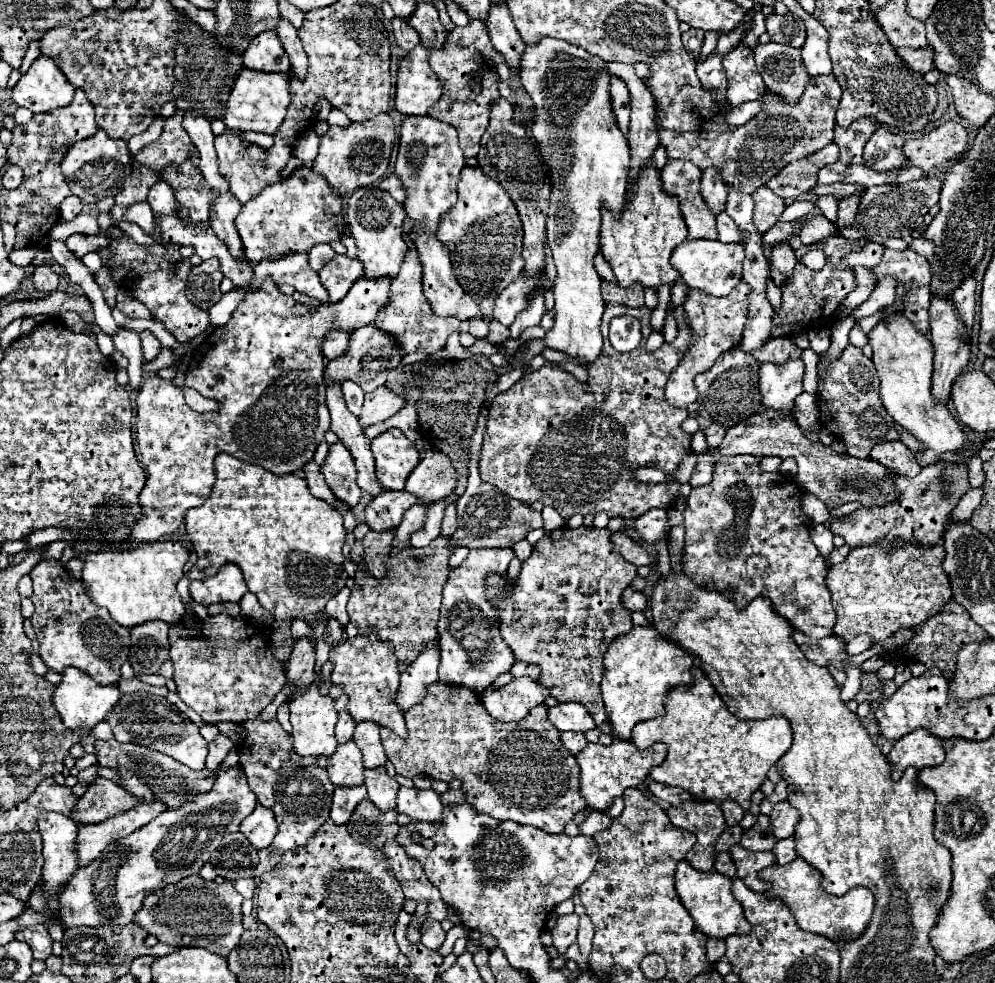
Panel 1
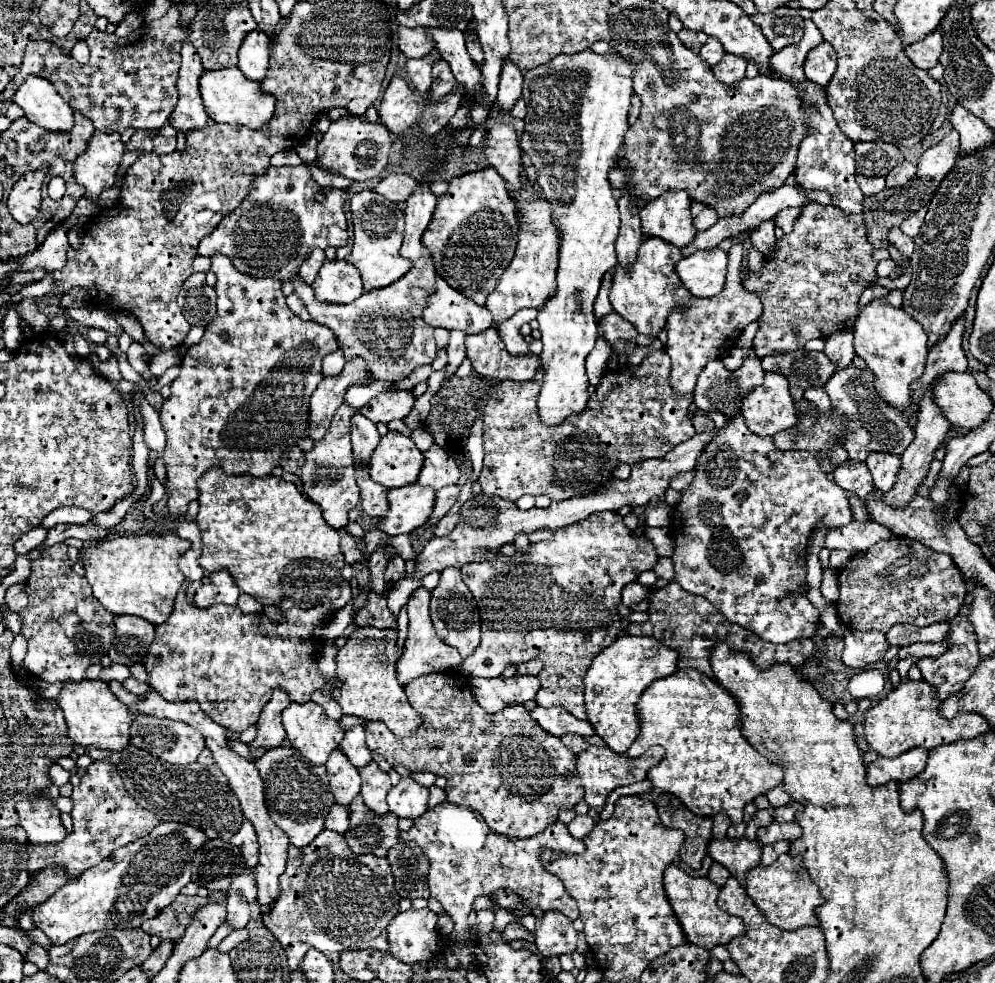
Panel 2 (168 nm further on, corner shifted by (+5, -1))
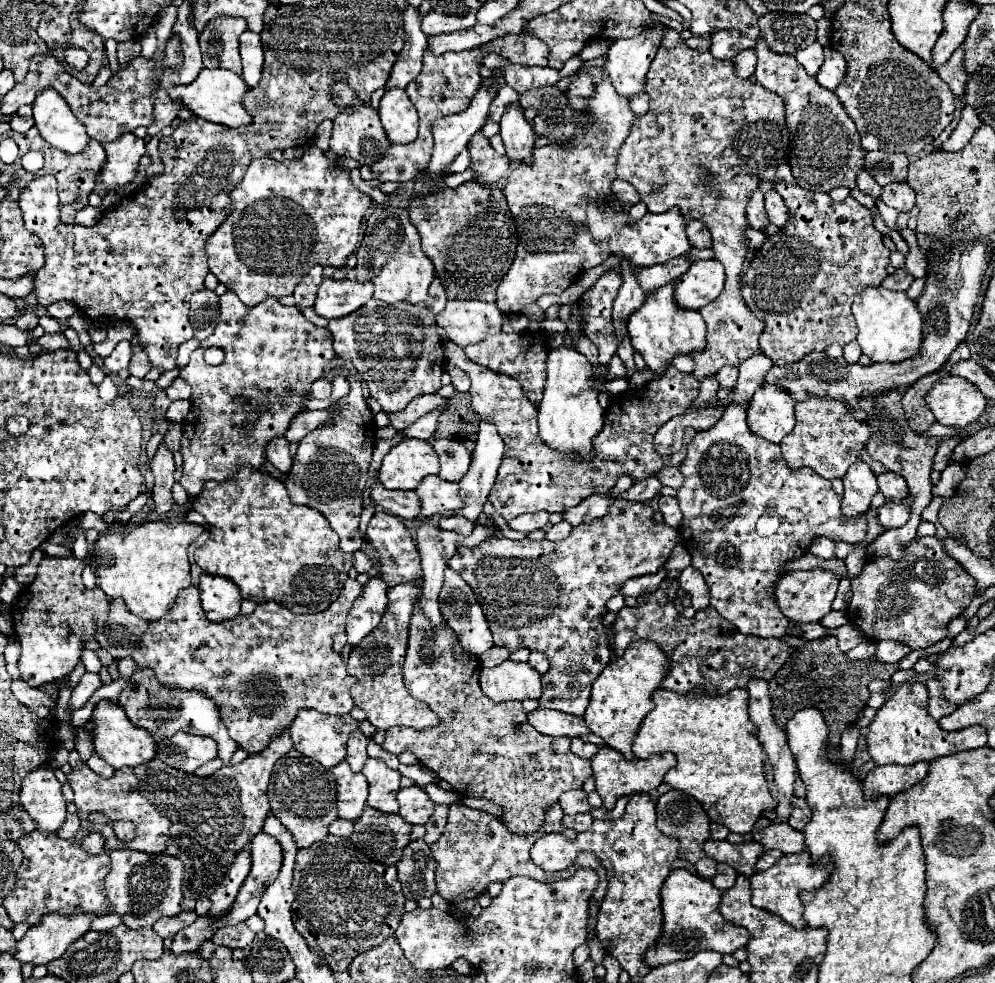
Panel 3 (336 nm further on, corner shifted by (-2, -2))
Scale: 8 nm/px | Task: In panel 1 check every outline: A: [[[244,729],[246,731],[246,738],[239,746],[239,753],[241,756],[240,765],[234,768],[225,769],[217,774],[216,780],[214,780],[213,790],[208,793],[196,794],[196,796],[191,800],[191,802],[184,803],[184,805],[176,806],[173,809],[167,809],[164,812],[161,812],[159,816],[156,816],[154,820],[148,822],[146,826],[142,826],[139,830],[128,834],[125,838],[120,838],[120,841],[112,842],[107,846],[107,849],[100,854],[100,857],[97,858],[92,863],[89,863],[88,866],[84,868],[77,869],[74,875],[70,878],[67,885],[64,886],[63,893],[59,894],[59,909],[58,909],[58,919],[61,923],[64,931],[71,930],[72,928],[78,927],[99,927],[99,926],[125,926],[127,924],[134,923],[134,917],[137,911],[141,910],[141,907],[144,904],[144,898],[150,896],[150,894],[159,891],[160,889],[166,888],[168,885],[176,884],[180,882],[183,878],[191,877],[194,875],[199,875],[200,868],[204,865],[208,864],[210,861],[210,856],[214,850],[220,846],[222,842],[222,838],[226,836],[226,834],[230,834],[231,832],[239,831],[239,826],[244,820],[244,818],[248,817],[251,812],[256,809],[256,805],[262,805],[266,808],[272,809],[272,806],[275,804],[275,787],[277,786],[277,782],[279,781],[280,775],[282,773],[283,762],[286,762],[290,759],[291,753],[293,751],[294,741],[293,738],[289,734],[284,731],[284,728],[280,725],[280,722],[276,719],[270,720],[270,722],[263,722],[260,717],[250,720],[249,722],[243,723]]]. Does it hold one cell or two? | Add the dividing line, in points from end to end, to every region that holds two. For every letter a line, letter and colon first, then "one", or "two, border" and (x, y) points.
A: two, border (240, 764), (247, 784), (258, 803)

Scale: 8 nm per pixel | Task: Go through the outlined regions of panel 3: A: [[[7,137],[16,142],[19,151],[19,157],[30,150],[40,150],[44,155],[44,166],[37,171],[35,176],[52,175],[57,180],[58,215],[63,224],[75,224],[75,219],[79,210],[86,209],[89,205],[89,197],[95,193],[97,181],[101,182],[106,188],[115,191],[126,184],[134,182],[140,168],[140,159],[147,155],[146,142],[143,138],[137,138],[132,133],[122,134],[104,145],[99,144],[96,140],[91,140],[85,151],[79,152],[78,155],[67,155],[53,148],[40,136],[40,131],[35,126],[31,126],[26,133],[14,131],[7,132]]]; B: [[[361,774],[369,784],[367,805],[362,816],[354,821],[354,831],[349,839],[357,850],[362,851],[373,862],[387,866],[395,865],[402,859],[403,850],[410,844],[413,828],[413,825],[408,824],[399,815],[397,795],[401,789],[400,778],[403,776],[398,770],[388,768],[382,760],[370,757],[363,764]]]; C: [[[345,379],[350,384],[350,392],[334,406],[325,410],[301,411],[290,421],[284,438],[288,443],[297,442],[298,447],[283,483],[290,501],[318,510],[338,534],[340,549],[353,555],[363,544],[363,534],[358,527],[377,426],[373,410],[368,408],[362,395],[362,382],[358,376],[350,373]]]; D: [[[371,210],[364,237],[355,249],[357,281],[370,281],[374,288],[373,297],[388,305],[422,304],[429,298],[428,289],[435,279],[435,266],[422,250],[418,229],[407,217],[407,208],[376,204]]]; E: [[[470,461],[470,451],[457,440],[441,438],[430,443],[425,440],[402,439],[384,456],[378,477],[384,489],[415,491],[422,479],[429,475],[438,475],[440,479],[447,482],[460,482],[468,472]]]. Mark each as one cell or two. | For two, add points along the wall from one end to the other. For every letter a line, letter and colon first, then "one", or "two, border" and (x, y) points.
A: two, border (103, 145), (106, 157), (100, 170), (100, 179)
B: two, border (367, 805), (386, 813), (398, 813)
C: two, border (334, 406), (334, 413), (329, 420), (304, 435), (297, 442)
D: one
E: two, border (433, 443), (432, 447), (440, 464), (437, 474)

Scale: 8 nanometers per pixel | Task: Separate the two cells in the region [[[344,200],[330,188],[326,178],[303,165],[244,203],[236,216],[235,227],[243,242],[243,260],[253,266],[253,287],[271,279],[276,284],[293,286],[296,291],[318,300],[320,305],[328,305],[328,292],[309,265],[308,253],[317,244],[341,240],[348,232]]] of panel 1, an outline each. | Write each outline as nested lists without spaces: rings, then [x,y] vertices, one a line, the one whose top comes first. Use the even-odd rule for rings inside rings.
[[[304,165],[281,181],[266,186],[241,206],[235,219],[236,230],[243,242],[243,260],[254,266],[265,259],[309,253],[317,244],[341,240],[348,232],[344,200],[330,188],[326,178]]]
[[[308,253],[289,254],[257,263],[253,266],[253,287],[262,284],[264,279],[271,279],[280,285],[289,284],[296,291],[318,300],[320,305],[329,304],[328,292],[309,265]]]

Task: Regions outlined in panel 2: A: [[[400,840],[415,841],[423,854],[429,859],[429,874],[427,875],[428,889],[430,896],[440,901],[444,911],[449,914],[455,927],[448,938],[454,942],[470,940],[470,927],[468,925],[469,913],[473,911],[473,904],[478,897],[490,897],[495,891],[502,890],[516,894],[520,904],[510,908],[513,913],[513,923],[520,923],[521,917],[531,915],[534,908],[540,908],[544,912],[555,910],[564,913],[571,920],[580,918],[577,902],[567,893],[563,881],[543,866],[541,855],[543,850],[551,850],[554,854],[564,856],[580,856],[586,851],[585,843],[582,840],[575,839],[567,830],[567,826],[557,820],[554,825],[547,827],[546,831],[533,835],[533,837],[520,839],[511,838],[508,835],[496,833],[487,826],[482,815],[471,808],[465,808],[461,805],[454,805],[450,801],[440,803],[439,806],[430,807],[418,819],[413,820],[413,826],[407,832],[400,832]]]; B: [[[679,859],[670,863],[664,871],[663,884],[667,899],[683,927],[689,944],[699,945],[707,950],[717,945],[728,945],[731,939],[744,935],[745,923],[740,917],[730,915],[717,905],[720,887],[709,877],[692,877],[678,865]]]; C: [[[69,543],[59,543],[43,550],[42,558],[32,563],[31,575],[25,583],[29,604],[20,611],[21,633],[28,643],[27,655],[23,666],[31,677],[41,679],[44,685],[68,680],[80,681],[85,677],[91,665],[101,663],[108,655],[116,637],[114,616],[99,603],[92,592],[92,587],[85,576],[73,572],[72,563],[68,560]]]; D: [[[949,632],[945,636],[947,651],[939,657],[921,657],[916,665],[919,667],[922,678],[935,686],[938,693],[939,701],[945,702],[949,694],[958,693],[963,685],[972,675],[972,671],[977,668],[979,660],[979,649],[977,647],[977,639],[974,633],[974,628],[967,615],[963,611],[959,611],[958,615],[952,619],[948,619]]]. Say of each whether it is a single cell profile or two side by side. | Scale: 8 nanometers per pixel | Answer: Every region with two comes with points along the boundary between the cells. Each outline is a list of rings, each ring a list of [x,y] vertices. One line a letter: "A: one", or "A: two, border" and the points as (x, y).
A: one
B: one
C: one
D: one

